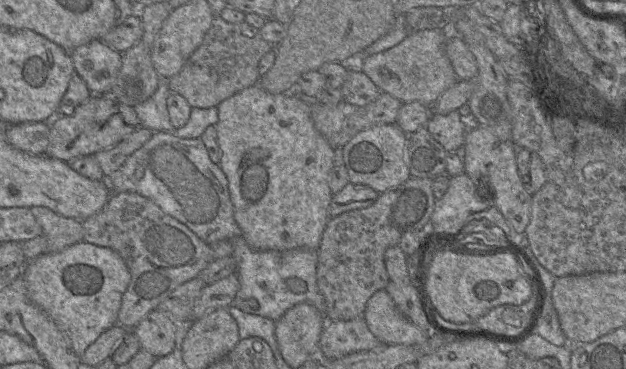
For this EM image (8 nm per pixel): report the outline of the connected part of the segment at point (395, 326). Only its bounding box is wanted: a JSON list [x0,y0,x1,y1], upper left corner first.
[364,289,430,344]

